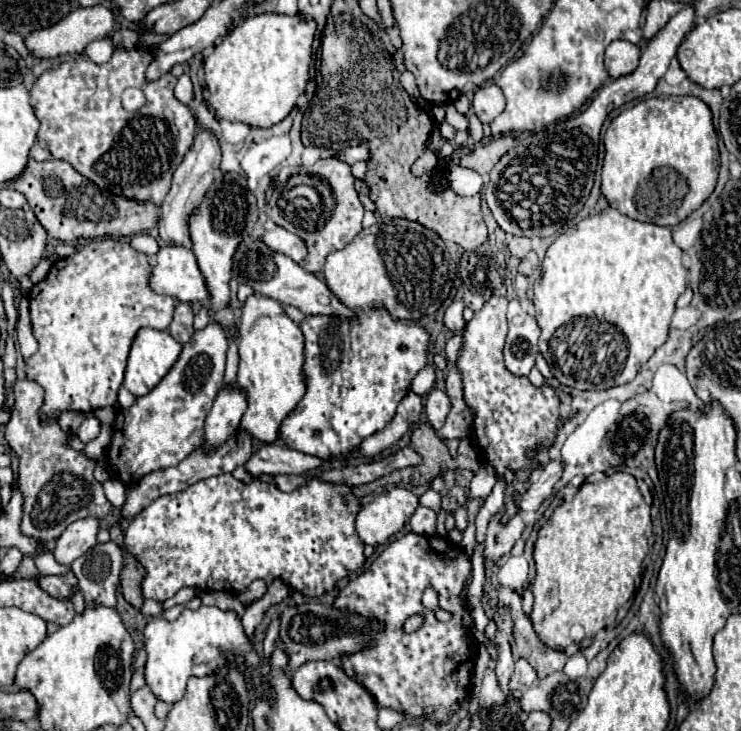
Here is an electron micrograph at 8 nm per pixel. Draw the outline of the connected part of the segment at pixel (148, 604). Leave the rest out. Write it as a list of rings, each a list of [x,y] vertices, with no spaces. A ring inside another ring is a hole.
[[[147,599],[141,607],[141,613],[151,615],[151,617],[161,617],[161,611],[163,611],[163,603],[159,603],[155,599]]]

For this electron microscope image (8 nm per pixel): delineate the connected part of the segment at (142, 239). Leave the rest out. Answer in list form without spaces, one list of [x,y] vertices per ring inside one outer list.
[[[139,233],[139,235],[135,235],[135,237],[131,237],[131,241],[129,241],[137,251],[141,251],[141,253],[145,253],[149,259],[153,259],[155,255],[157,255],[157,251],[161,249],[159,247],[159,243],[151,237],[151,235],[147,235],[147,233]]]

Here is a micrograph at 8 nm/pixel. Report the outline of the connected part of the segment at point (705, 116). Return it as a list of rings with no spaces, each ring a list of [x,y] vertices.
[[[651,97],[621,111],[605,131],[601,191],[609,205],[631,219],[673,227],[713,193],[719,171],[719,143],[707,103],[695,97]]]

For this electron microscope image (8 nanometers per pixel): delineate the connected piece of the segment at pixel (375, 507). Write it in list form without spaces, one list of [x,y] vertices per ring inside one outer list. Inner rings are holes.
[[[391,487],[367,503],[355,521],[359,539],[377,547],[393,539],[419,507],[419,497],[405,487]]]

